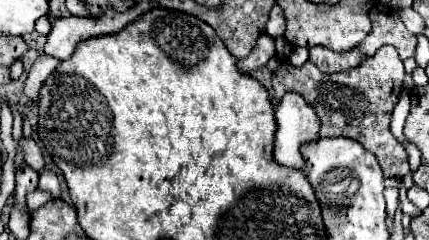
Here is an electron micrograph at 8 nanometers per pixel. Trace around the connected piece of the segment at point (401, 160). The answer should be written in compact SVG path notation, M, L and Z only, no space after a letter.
M384 45L376 51L374 57L364 59L356 69L332 75L324 75L312 61L306 61L302 67L294 67L290 61L282 61L278 71L272 73L272 89L274 103L278 103L284 93L302 95L322 121L322 137L350 137L362 143L376 155L384 177L402 179L410 173L408 155L390 131L390 117L402 91L402 79L404 65L396 49L392 45Z

